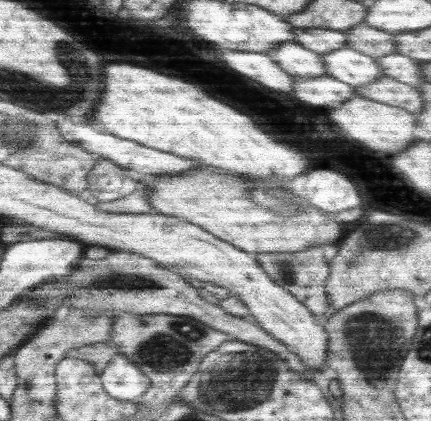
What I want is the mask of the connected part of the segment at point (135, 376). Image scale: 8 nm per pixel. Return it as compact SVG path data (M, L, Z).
M122 353L106 365L100 377L104 390L120 400L138 401L151 385L150 379Z

